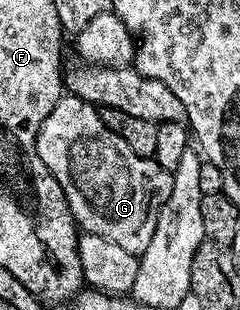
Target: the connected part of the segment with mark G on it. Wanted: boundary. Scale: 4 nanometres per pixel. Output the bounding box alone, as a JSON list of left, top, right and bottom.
[35,96,171,255]

